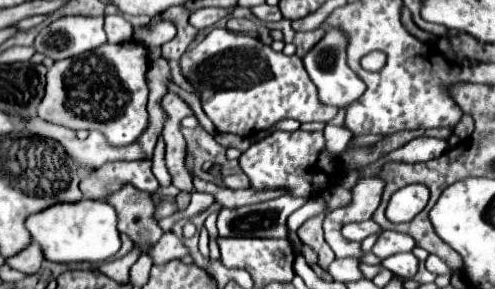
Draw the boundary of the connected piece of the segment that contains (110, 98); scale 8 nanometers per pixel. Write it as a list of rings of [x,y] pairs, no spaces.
[[[126,41],[126,43],[104,43],[98,49],[92,49],[80,57],[70,57],[56,61],[48,73],[46,73],[46,95],[38,107],[38,117],[56,125],[64,125],[68,129],[96,129],[106,135],[106,139],[116,145],[130,145],[134,143],[140,133],[148,125],[148,83],[146,83],[146,71],[148,71],[148,51],[138,41]]]

